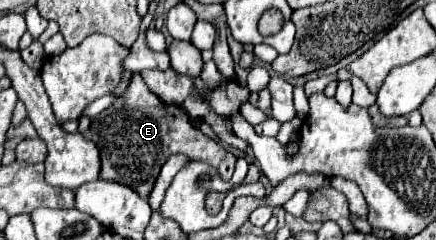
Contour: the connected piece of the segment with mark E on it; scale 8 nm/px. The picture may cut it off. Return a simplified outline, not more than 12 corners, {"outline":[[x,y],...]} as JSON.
{"outline":[[139,73],[91,121],[101,179],[151,195],[173,153],[231,179],[237,157]]}

